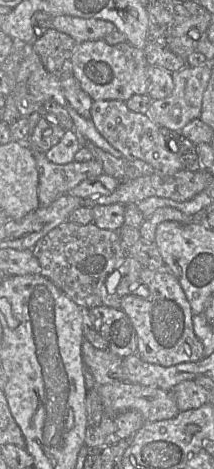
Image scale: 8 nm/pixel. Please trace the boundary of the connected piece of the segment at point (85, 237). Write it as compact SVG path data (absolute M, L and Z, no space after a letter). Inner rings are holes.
M68 221L61 223L41 238L32 251L41 266L41 275L53 282L77 305L89 310L103 305L102 284L127 256L116 231L101 229L93 223L77 225Z

